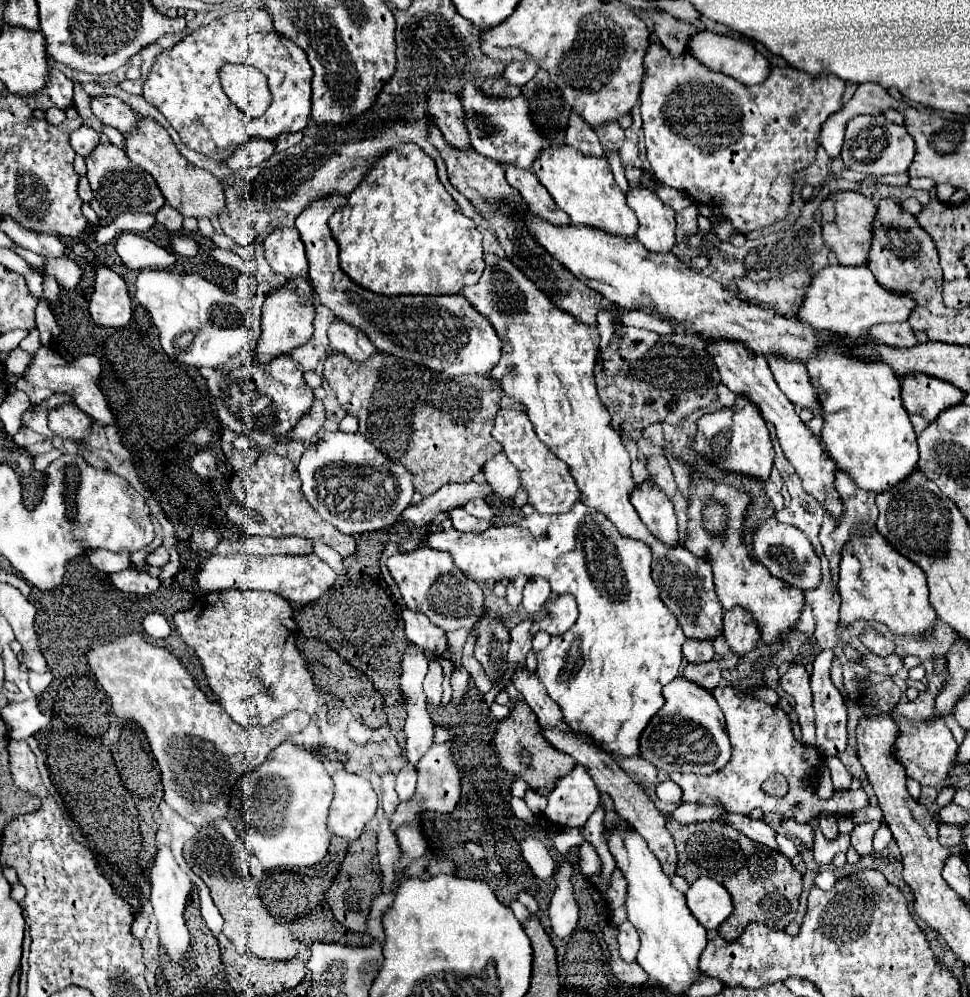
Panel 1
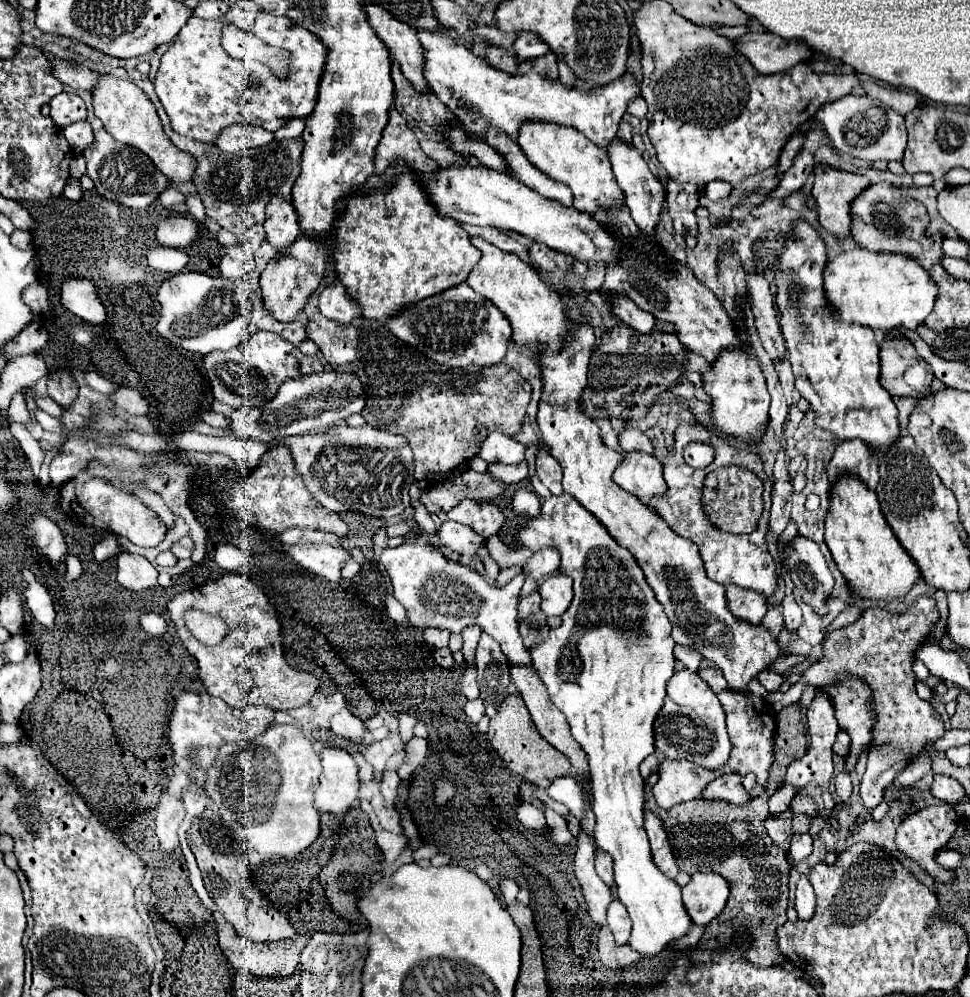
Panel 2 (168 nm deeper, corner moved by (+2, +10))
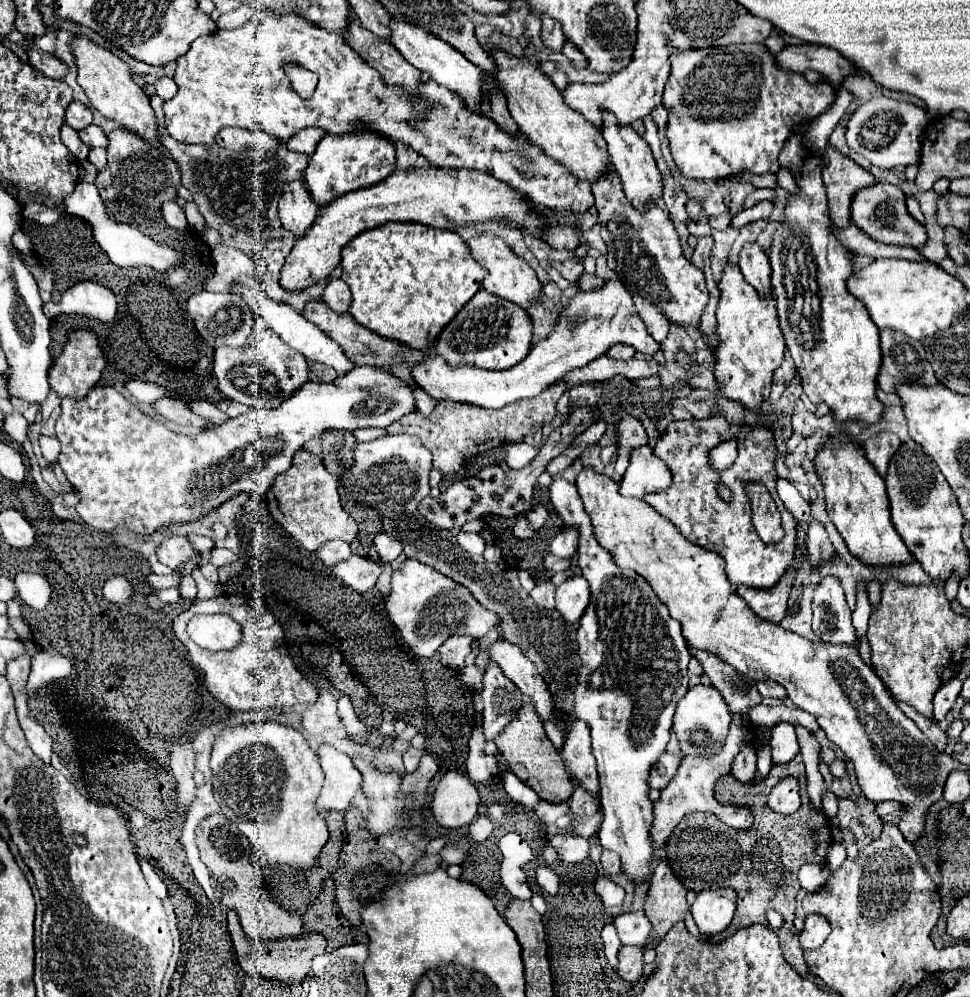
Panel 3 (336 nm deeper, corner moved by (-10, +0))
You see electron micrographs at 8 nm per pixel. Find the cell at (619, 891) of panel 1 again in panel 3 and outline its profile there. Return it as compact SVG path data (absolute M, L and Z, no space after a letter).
M603 850L603 852L601 852L601 866L603 866L603 870L605 870L607 874L611 874L611 876L621 874L619 856L617 856L615 852L611 852L611 850Z

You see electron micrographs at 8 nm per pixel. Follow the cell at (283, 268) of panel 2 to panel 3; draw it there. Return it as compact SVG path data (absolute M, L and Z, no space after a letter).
M467 168L395 170L387 180L369 188L343 194L341 198L319 210L313 226L303 238L297 240L291 254L287 256L287 262L281 270L279 286L287 292L301 292L329 278L331 272L341 264L341 250L347 242L351 242L351 238L389 220L421 222L443 230L455 230L459 226L479 222L509 220L525 236L541 238L545 232L539 212L515 188L507 186L507 182L501 182L487 172Z

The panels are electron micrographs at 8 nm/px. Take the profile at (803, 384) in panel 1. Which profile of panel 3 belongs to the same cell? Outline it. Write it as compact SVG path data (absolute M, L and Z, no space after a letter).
M757 242L743 246L739 254L739 268L745 280L759 292L761 298L773 298L769 256L763 252L763 248Z

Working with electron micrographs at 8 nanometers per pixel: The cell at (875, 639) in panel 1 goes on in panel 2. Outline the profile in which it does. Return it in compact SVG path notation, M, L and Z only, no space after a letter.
M921 594L905 612L891 614L883 608L867 608L863 616L851 626L833 630L823 640L823 656L811 668L807 668L800 680L787 692L769 693L767 703L778 713L781 709L799 702L807 685L833 684L839 672L855 672L869 682L875 702L875 748L867 754L867 772L861 780L861 798L869 810L883 802L883 788L907 766L911 756L925 750L929 742L935 742L945 734L941 716L929 702L921 700L915 692L913 660L917 648L927 640L933 626L939 622L939 610L935 598Z

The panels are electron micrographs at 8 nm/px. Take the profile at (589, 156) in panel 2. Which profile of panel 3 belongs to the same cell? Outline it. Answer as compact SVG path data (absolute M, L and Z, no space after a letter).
M495 50L497 78L501 88L507 92L507 106L511 118L517 122L519 130L527 140L539 144L543 154L561 162L575 174L579 180L587 180L595 184L603 174L607 174L611 166L611 156L607 154L607 144L595 126L591 126L579 112L571 110L559 90L551 84L551 80L539 70L539 62L535 58L509 58L503 50Z

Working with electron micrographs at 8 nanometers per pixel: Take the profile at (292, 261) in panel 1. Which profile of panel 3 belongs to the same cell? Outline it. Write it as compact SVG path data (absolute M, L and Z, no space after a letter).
M301 180L285 186L285 192L279 200L279 220L287 232L291 232L295 238L301 238L315 222L317 212L319 208L315 202L311 202L311 196Z

